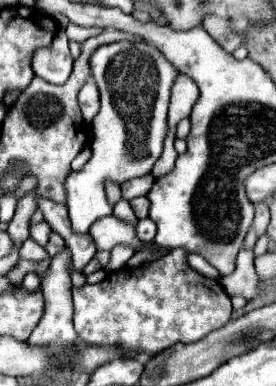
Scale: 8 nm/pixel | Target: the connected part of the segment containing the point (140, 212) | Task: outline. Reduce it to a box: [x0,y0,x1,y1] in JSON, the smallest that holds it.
[130,197,150,219]

